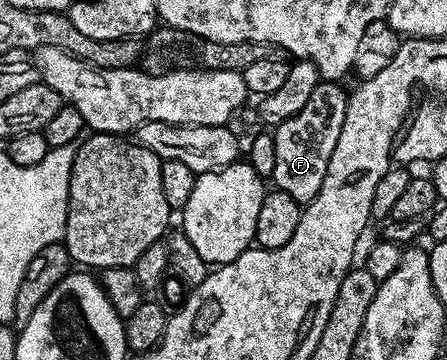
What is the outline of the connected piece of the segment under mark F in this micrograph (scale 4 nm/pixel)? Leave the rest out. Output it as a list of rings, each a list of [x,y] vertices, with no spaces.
[[[321,80],[318,86],[314,86],[314,94],[310,94],[310,102],[306,102],[306,106],[302,106],[302,110],[298,110],[298,114],[294,114],[294,118],[286,118],[286,122],[275,125],[274,128],[274,174],[270,180],[279,191],[290,194],[290,198],[294,198],[300,205],[305,205],[309,200],[314,199],[318,194],[318,190],[322,190],[322,182],[326,178],[326,166],[330,166],[330,154],[334,154],[334,146],[338,146],[338,134],[342,134],[342,122],[346,122],[346,110],[348,109],[349,93],[344,92],[345,85],[335,80]]]

